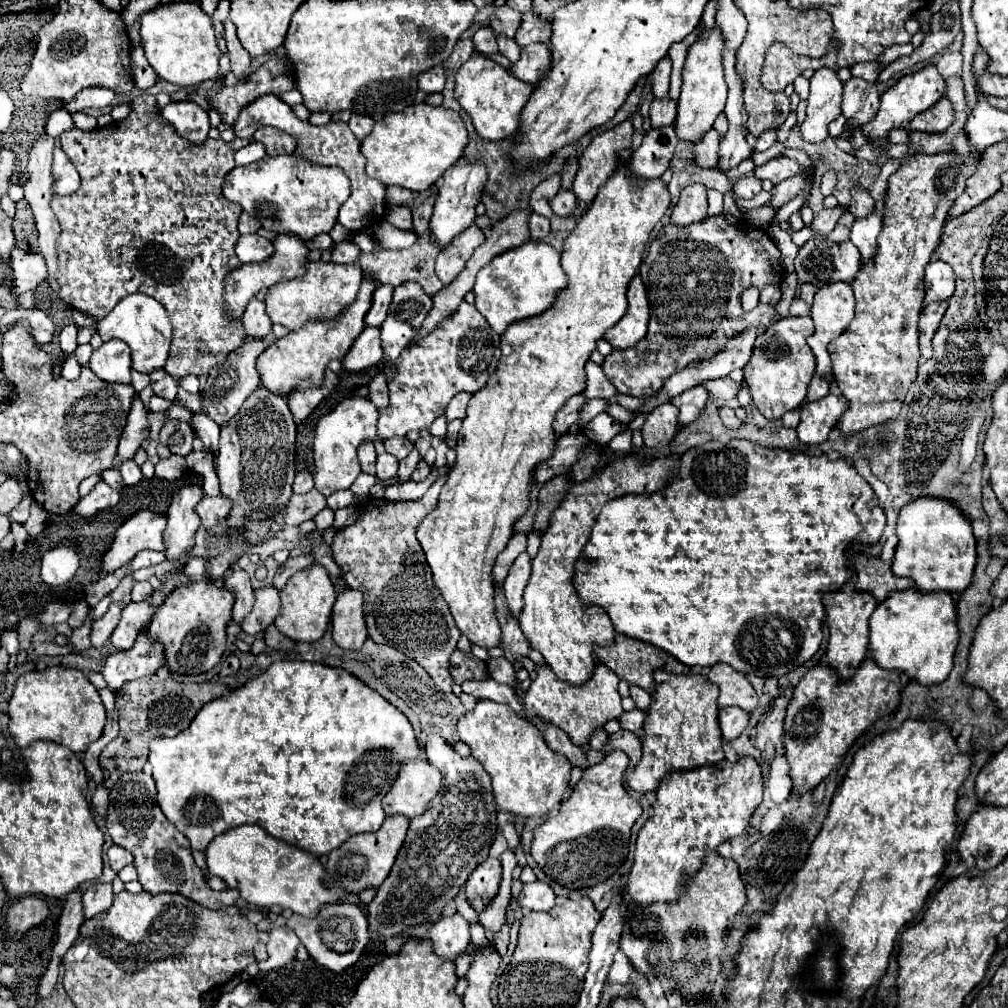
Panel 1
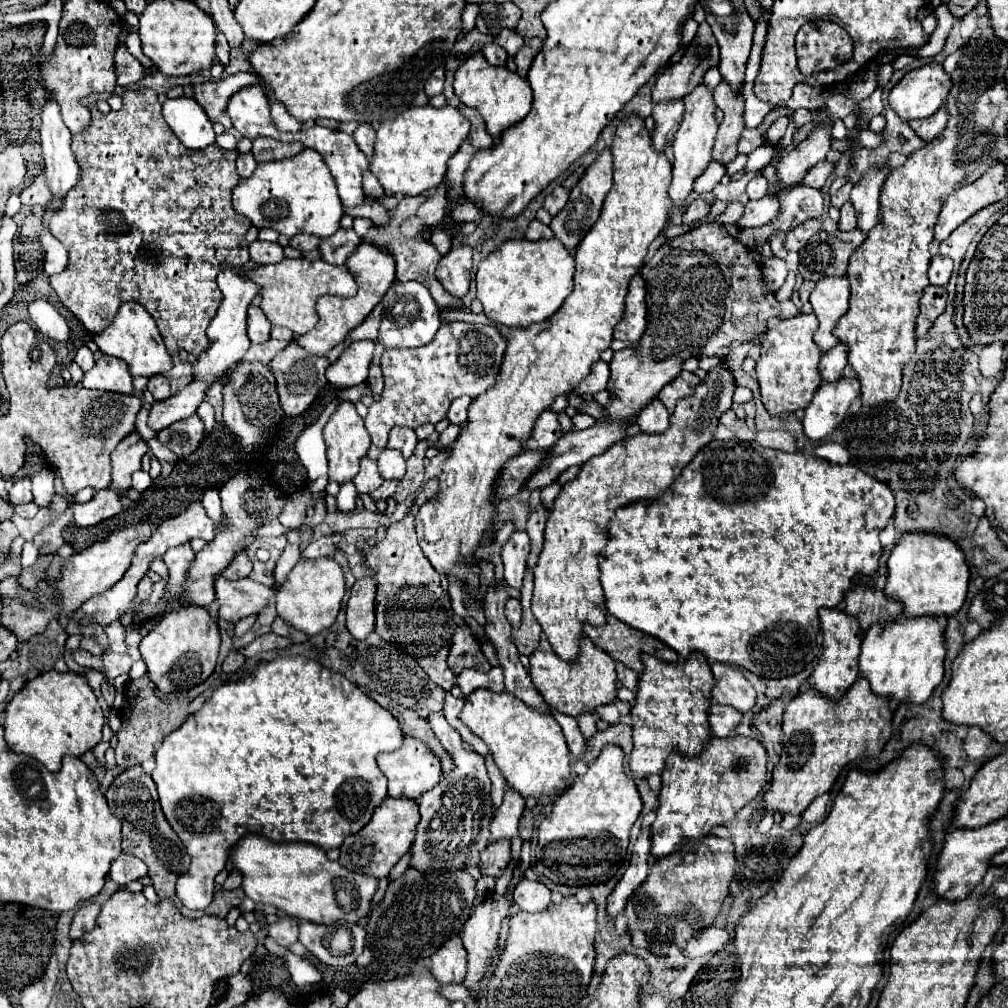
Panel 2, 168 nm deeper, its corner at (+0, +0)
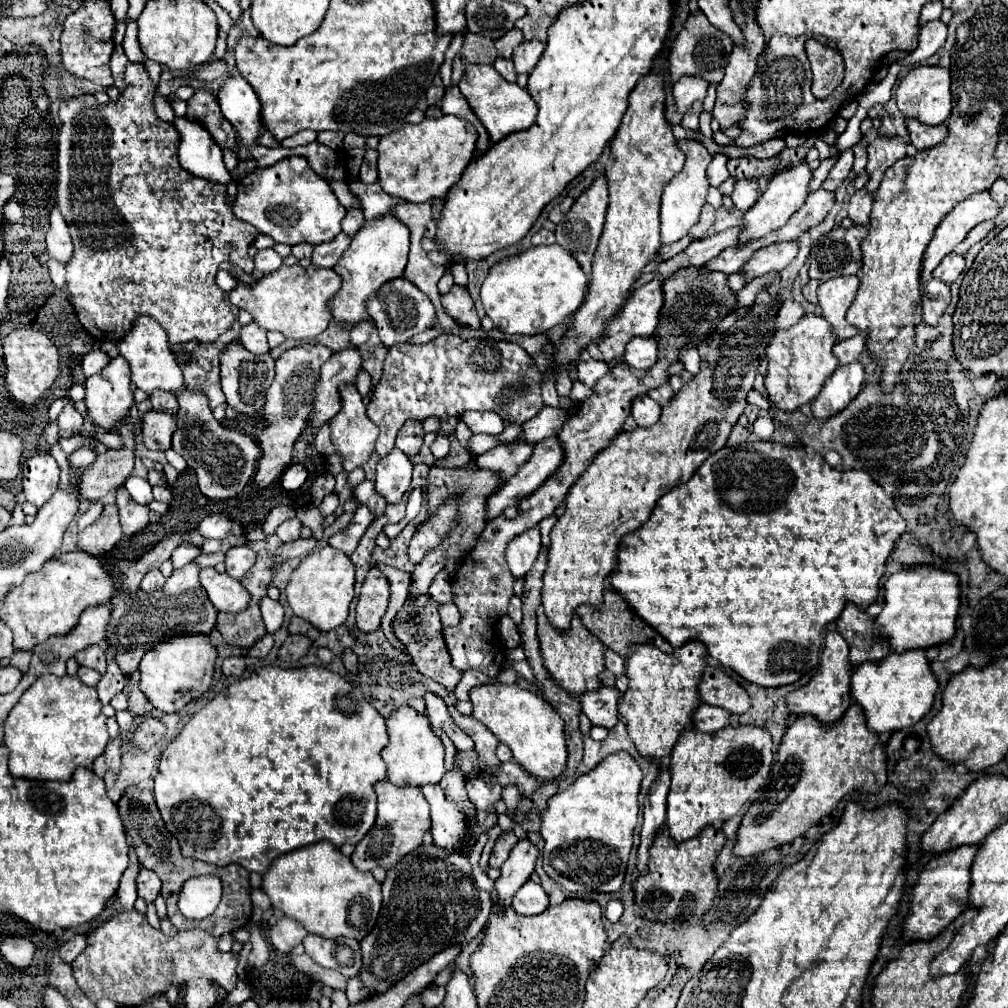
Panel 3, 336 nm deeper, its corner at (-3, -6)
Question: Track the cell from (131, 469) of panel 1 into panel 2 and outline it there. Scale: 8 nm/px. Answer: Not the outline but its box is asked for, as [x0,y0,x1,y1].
[133,470,151,492]

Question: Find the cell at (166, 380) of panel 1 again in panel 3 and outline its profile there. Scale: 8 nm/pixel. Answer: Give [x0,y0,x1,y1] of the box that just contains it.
[150,390,178,412]

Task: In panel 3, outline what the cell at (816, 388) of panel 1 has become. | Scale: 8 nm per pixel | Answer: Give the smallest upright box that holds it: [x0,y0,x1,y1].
[834,334,866,366]

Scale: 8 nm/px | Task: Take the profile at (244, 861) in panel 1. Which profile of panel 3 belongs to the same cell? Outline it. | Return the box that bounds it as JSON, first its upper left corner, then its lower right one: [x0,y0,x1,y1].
[260,842,382,940]

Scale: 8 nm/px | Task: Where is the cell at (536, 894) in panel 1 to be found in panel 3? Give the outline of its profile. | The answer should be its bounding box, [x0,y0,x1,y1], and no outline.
[512,880,548,916]

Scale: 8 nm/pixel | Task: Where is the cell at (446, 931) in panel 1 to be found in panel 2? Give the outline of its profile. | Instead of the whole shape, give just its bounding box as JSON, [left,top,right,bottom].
[431,938,467,984]

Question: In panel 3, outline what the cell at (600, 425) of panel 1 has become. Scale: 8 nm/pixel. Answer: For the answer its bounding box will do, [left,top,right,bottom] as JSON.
[518,406,562,444]

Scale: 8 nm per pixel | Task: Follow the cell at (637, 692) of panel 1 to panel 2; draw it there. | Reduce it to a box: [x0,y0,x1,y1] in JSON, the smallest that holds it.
[615,662,637,692]

